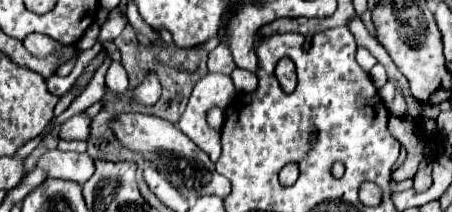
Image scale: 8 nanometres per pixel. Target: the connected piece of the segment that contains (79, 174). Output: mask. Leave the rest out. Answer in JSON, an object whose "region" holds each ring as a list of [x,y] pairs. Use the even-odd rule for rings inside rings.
{"region":[[[60,149],[46,151],[38,159],[36,167],[44,169],[48,177],[72,179],[72,181],[78,181],[80,185],[86,183],[94,173],[94,161],[88,153],[72,153],[72,151],[60,151]]]}

